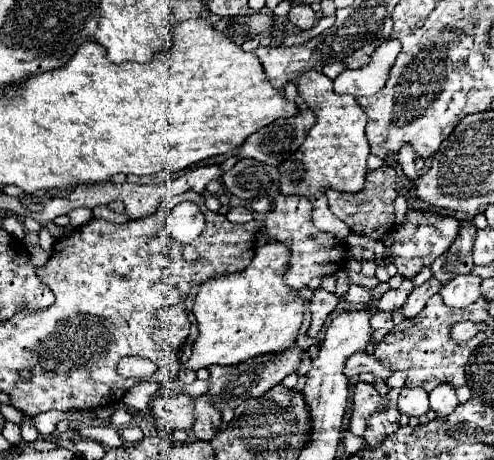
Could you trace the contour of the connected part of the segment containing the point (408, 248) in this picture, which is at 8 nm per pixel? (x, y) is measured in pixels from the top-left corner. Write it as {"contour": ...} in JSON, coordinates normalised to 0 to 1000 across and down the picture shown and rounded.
{"contour":[[[826,452],[822,483],[798,491],[798,500],[789,504],[794,530],[785,539],[789,543],[785,561],[818,604],[834,604],[834,600],[842,600],[842,591],[854,578],[870,578],[879,570],[879,561],[887,561],[895,548],[903,548],[911,539],[911,530],[919,526],[923,509],[927,509],[927,491],[931,491],[931,483],[919,470],[895,470],[895,465],[879,465],[879,461]]]}

